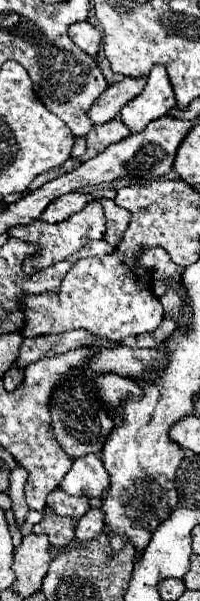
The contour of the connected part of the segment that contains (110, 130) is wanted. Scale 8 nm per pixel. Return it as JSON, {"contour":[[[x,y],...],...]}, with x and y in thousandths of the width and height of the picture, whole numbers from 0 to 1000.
{"contour":[[[580,198],[520,205],[520,208],[460,211],[450,221],[430,225],[430,241],[440,241],[440,248],[430,248],[430,255],[400,261],[400,268],[420,271],[420,268],[480,261],[480,258],[510,255],[540,241],[560,241],[560,238],[580,238],[580,235],[640,228],[640,225],[650,225],[650,218],[640,218],[600,201],[580,201]]]}

